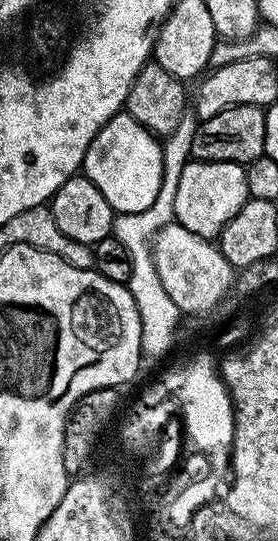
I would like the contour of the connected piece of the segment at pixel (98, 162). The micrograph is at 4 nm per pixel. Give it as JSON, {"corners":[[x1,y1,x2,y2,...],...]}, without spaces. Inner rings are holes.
{"corners":[[121,110,93,138,83,159,82,171,97,186,116,213,140,212,153,206,163,181,163,145,141,122]]}

